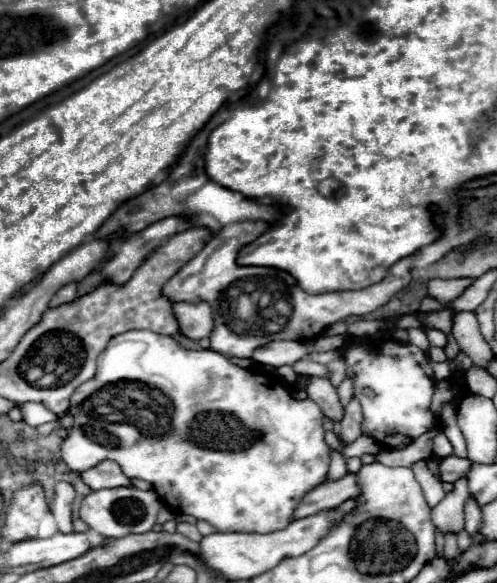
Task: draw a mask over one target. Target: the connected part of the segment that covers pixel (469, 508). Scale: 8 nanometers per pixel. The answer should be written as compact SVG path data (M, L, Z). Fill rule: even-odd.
M472 495L468 497L468 501L464 505L464 519L466 519L466 531L470 535L476 533L476 529L480 527L480 511L478 511L478 503Z

